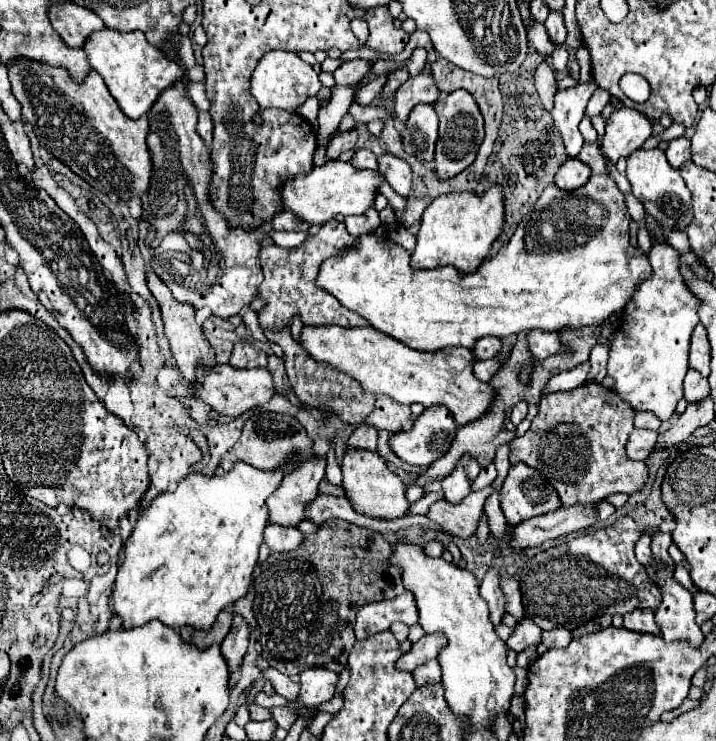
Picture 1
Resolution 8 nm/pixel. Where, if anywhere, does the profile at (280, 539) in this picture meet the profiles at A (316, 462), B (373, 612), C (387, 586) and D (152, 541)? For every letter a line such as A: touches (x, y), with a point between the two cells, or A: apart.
A: touches (282, 524)
B: apart
C: touches (291, 550)
D: touches (263, 531)

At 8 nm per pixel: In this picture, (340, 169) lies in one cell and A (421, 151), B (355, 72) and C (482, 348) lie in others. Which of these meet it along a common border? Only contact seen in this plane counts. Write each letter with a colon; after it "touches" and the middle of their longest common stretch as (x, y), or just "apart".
A: apart
B: apart
C: apart

